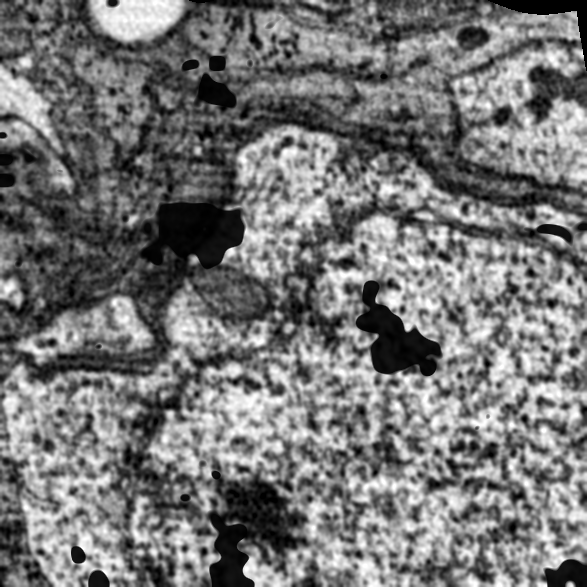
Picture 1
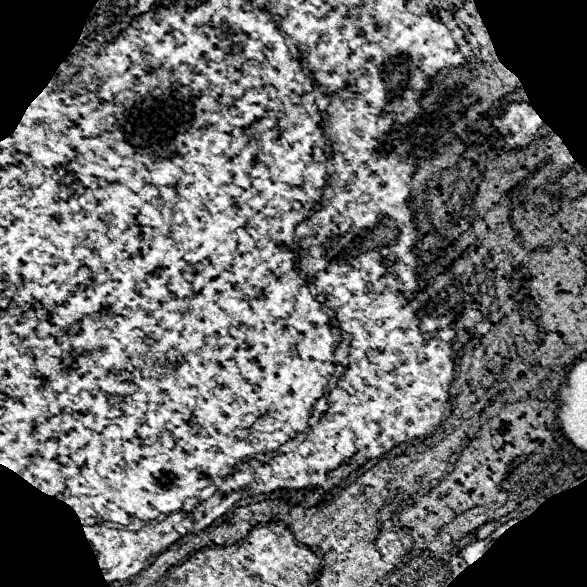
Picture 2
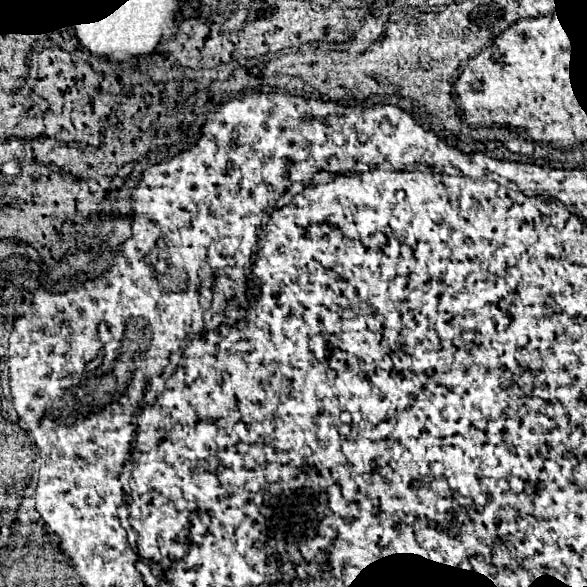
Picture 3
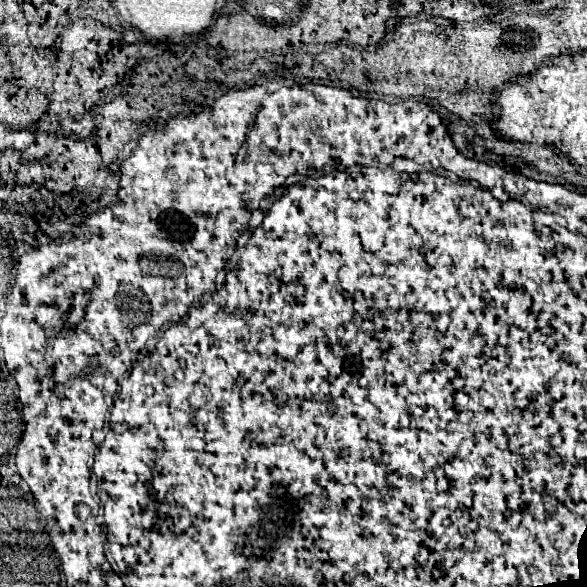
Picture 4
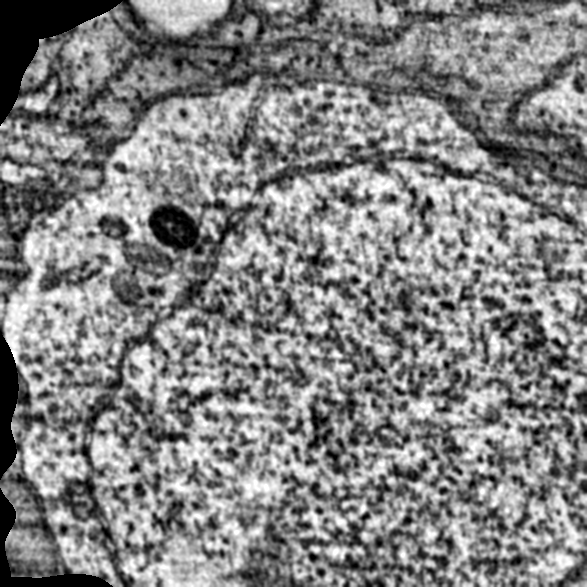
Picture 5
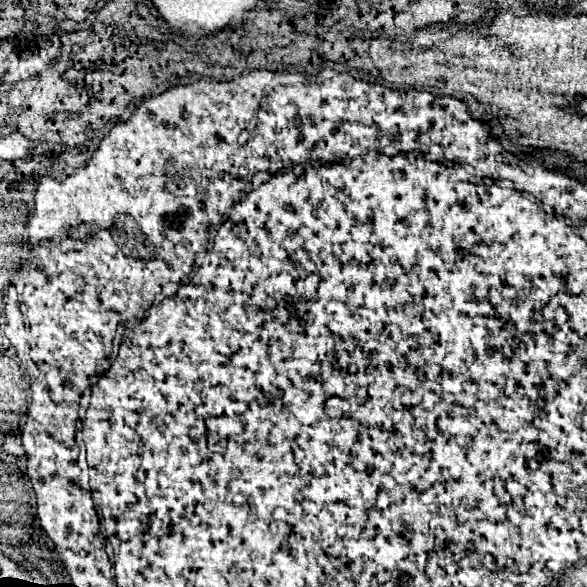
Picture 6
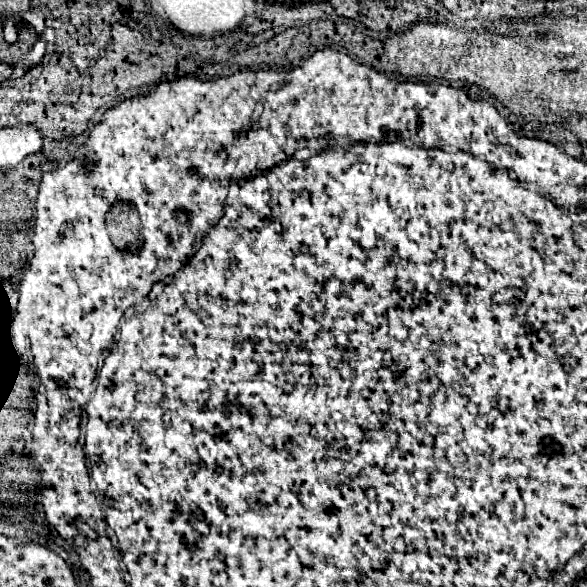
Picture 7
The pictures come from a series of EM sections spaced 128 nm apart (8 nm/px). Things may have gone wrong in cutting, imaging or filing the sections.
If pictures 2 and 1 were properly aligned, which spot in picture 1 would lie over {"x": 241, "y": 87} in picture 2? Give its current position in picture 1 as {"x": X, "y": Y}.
{"x": 184, "y": 476}

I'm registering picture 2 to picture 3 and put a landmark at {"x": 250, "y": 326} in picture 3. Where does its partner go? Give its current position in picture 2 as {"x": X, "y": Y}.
{"x": 307, "y": 240}

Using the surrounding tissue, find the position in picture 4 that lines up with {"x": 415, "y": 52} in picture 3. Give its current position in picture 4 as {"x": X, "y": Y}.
{"x": 442, "y": 68}

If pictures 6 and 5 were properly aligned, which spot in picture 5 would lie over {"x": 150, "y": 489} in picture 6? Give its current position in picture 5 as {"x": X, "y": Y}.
{"x": 157, "y": 494}

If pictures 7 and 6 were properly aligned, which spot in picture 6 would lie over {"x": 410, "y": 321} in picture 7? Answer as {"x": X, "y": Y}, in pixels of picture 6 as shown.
{"x": 409, "y": 325}

